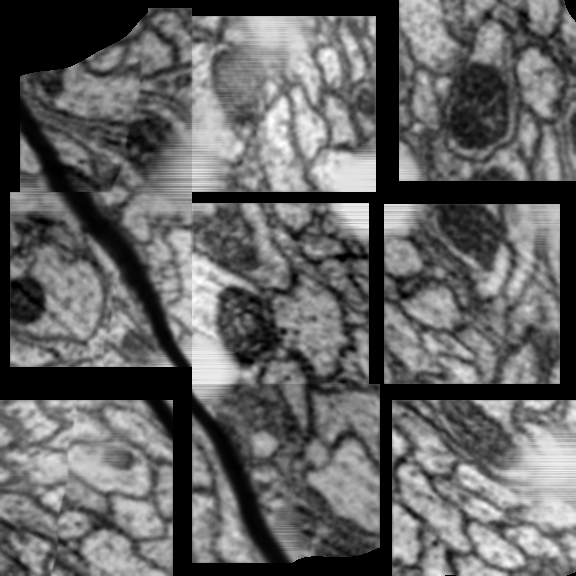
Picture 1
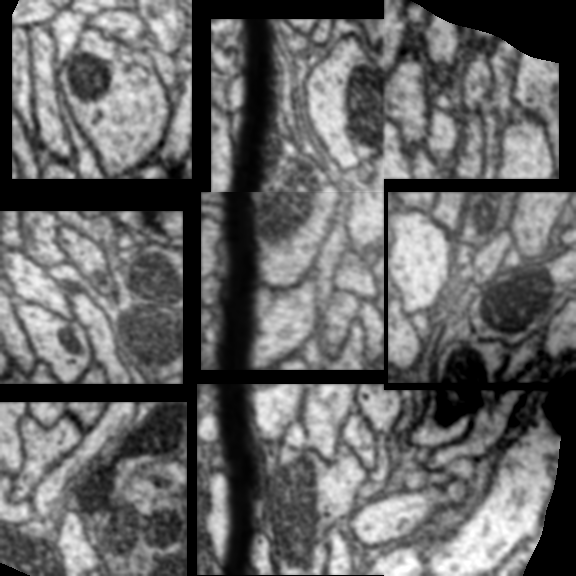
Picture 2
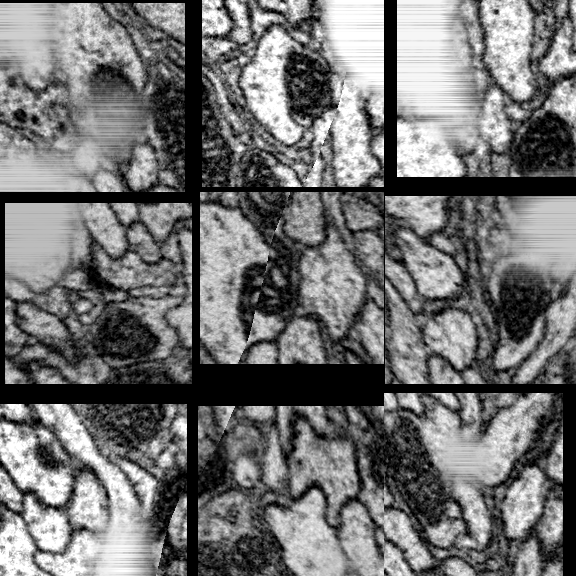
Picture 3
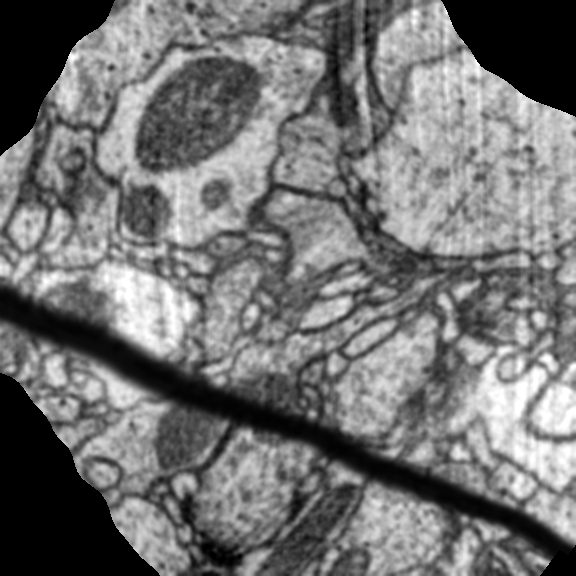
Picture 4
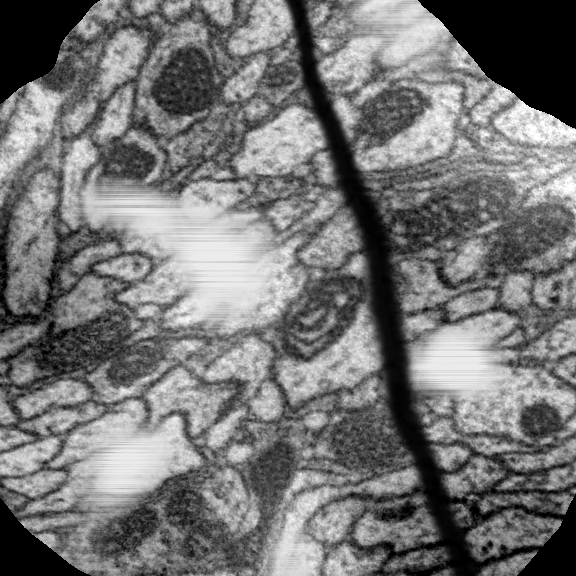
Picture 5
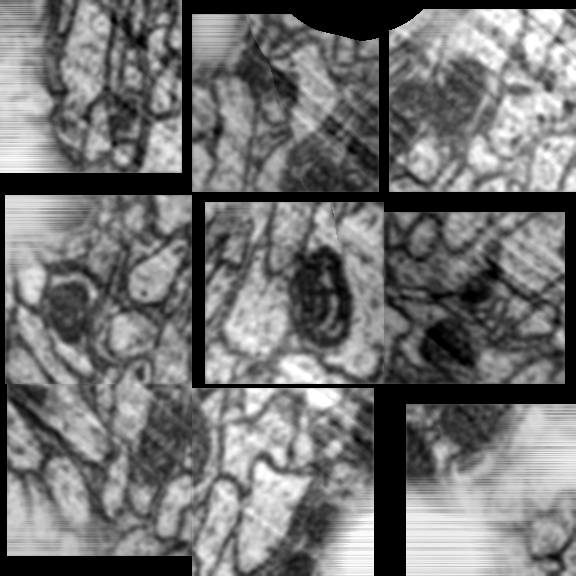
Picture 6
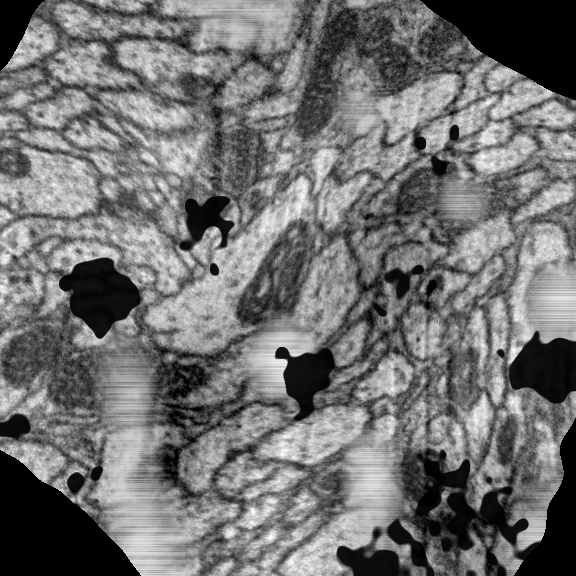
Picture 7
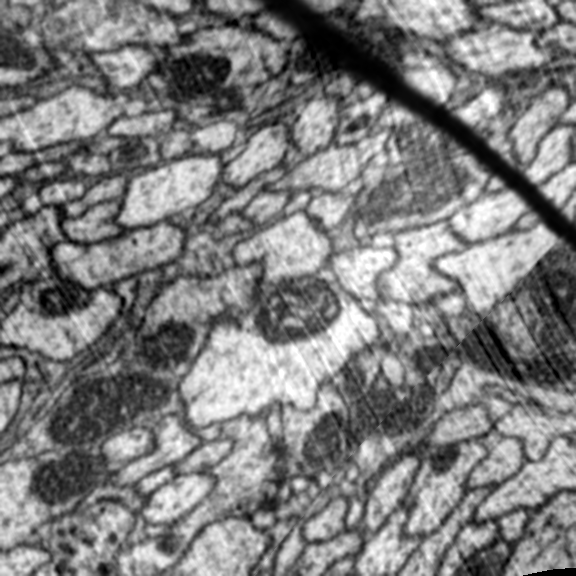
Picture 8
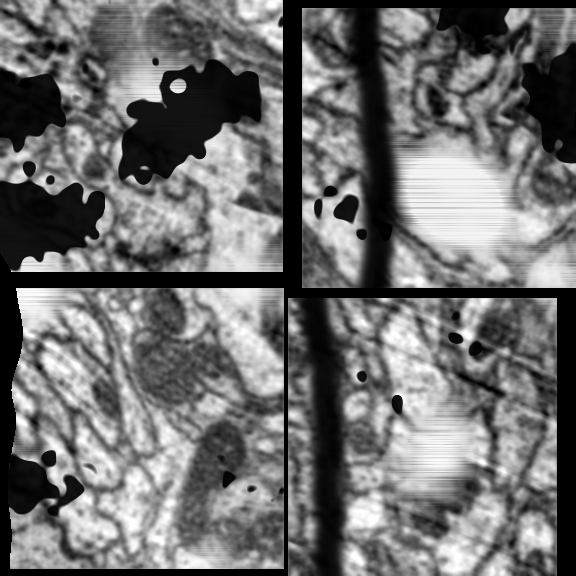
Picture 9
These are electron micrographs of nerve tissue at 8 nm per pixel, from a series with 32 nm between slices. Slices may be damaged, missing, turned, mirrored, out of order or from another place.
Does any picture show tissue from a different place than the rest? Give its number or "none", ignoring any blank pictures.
4

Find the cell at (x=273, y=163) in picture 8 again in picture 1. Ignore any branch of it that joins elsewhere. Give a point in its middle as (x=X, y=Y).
(x=400, y=258)

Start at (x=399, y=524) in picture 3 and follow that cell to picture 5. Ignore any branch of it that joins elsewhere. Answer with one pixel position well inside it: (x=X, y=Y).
(x=69, y=391)

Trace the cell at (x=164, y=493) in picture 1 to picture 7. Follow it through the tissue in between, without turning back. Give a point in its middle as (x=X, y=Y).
(x=253, y=78)

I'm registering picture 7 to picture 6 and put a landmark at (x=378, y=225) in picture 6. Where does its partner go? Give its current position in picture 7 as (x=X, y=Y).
(x=176, y=323)

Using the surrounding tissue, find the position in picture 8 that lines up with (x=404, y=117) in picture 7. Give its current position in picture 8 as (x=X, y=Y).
(x=480, y=269)

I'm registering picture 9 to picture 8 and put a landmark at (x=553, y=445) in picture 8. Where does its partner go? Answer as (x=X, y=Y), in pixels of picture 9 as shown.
(x=111, y=526)

